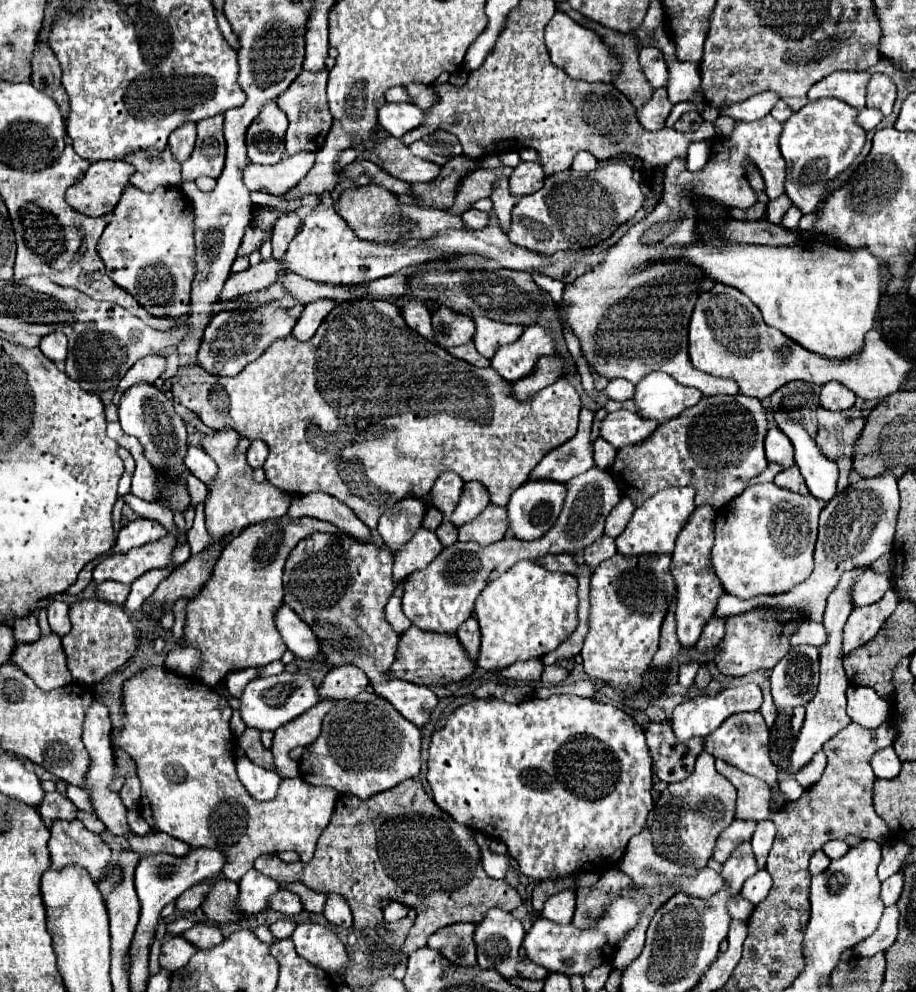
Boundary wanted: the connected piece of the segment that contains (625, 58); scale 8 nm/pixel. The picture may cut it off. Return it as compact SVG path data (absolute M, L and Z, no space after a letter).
M558 3L558 9L564 11L566 15L570 15L580 25L596 31L616 51L616 55L620 55L622 73L614 81L614 85L618 89L622 89L622 93L626 97L630 97L630 101L636 109L640 109L652 97L652 89L650 89L650 83L646 81L646 77L640 69L640 63L638 63L640 45L638 45L636 37L630 43L632 33L618 33L618 31L612 31L612 29L602 29L602 25L598 25L598 21L590 21L588 17L582 17L582 13L574 11L568 3Z

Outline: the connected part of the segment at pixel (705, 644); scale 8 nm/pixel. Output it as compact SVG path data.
M712 619L710 625L704 627L698 643L696 643L696 649L702 649L702 653L706 653L706 649L712 649L714 645L720 643L720 639L724 637L724 619Z

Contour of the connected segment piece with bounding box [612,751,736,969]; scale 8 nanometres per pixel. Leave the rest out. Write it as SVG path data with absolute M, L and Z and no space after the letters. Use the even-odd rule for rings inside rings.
M706 751L698 755L696 769L690 777L678 783L670 783L662 791L660 799L650 811L646 829L630 839L628 849L620 861L620 869L636 885L646 885L646 889L654 893L654 901L650 901L650 909L642 913L642 921L638 921L638 925L618 943L618 949L614 949L612 965L616 969L626 969L626 965L630 965L630 961L634 961L638 953L642 953L644 935L656 909L662 907L674 895L674 889L658 893L656 879L666 877L666 881L672 881L674 877L692 877L698 869L704 869L706 863L712 859L718 835L734 821L734 813L736 813L736 789L726 777L722 777L716 771L714 757L710 757L710 753Z

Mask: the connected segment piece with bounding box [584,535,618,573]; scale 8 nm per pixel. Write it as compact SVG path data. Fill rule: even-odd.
M604 535L604 537L600 537L598 541L594 541L588 549L584 549L584 561L586 561L590 573L594 573L594 569L596 569L602 561L610 559L610 557L616 555L616 553L618 553L618 551L616 551L614 541L612 541L608 535Z

